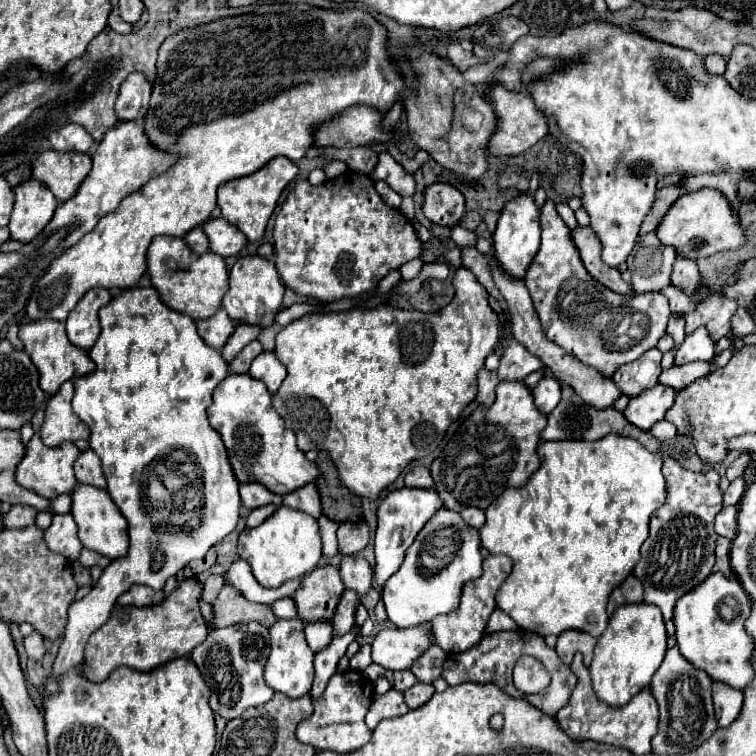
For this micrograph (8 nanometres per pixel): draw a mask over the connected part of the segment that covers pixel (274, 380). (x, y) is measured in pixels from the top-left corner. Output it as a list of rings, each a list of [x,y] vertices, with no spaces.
[[[262,352],[254,358],[254,362],[250,366],[250,376],[262,380],[268,386],[268,392],[274,394],[274,392],[278,392],[280,384],[286,378],[286,368],[280,364],[280,360],[276,358],[274,352]]]

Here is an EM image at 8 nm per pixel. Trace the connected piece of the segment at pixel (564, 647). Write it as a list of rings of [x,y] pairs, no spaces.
[[[566,630],[566,632],[562,632],[558,636],[556,652],[558,652],[558,656],[562,658],[564,664],[570,664],[572,656],[576,652],[582,652],[584,660],[586,660],[586,666],[588,666],[590,660],[592,660],[594,646],[596,646],[596,638],[594,636],[582,632],[582,630]]]

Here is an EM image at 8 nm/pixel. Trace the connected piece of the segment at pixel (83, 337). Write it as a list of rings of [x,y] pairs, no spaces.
[[[106,288],[88,290],[82,300],[74,306],[74,310],[66,318],[66,334],[70,342],[82,350],[90,350],[100,334],[98,310],[112,300]]]

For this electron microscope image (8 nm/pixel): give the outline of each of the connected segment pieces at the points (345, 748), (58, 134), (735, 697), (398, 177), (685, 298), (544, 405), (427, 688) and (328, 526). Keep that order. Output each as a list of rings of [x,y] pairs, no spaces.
[[[346,670],[342,674],[334,674],[324,694],[314,702],[312,716],[298,724],[296,738],[318,750],[330,750],[338,754],[348,754],[362,748],[372,738],[372,732],[364,724],[364,716],[370,708],[372,696],[374,696],[374,688],[360,672]]]
[[[66,124],[62,128],[56,128],[46,138],[52,144],[52,148],[60,150],[60,152],[72,152],[72,150],[88,152],[90,146],[94,144],[94,140],[88,136],[88,132],[78,124]]]
[[[714,682],[712,686],[712,698],[714,698],[714,712],[716,712],[716,722],[720,728],[728,726],[734,716],[738,716],[742,708],[742,692],[728,688],[722,682]]]
[[[382,152],[378,158],[378,166],[370,174],[374,180],[384,180],[394,192],[400,196],[412,196],[416,190],[414,176],[406,172],[388,152]]]
[[[704,284],[698,288],[698,292],[694,294],[688,294],[688,292],[682,292],[682,288],[678,286],[666,286],[662,290],[662,294],[670,300],[670,310],[672,314],[678,314],[678,316],[686,316],[686,312],[692,312],[696,308],[696,304],[700,304],[702,300],[706,300],[710,292],[710,288],[706,288]]]
[[[546,376],[538,382],[538,386],[532,390],[532,394],[534,394],[534,402],[536,402],[538,410],[544,414],[550,414],[562,398],[562,388],[556,378]]]
[[[418,682],[418,684],[414,684],[414,688],[408,688],[406,692],[404,692],[404,702],[406,702],[406,706],[408,708],[420,708],[420,706],[424,706],[432,696],[434,696],[434,686],[432,684],[422,684],[422,682]]]
[[[326,516],[318,518],[318,526],[320,526],[320,536],[322,536],[322,546],[324,546],[324,554],[326,556],[334,556],[338,552],[338,544],[336,544],[336,530],[338,524],[328,520]]]

